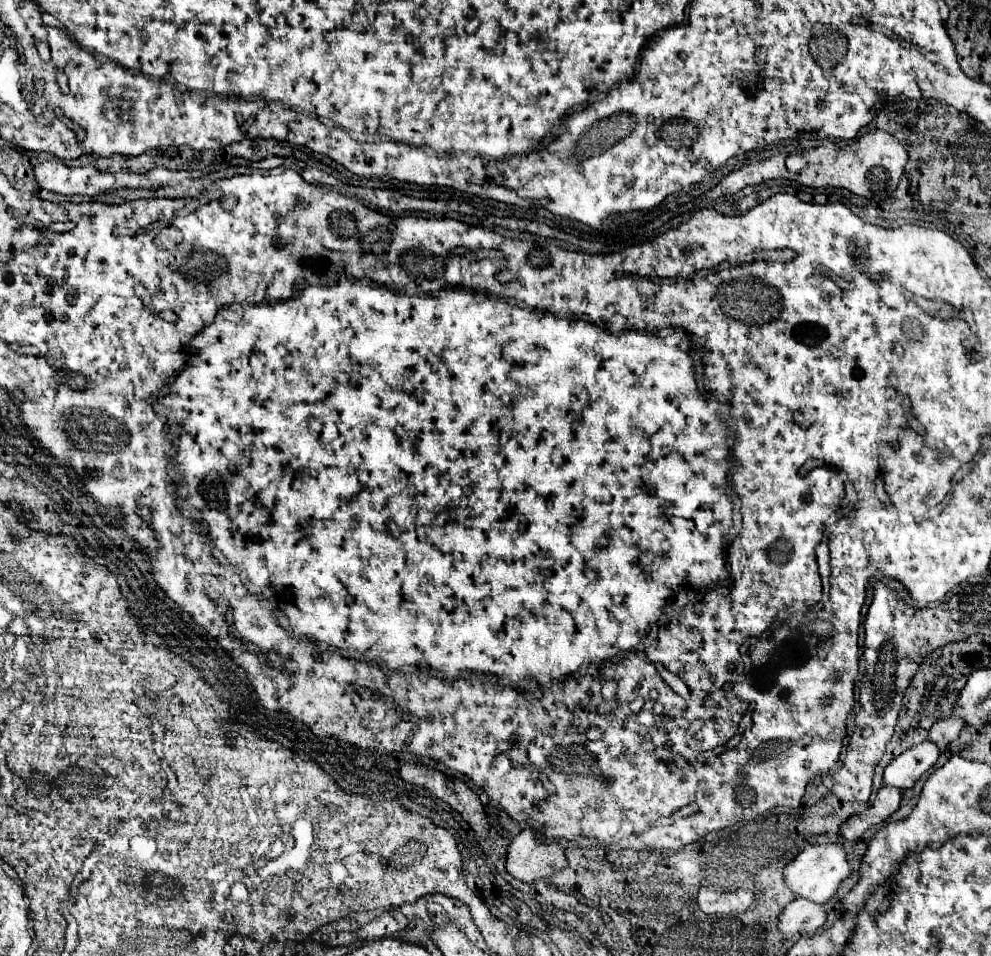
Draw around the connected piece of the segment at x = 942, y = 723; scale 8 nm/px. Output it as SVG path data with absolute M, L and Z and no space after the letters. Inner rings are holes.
M950 716L950 718L944 718L944 720L938 720L936 724L932 724L930 732L928 732L928 738L932 742L936 742L936 746L940 750L946 750L946 746L958 738L960 730L964 728L964 720L956 718L956 716Z

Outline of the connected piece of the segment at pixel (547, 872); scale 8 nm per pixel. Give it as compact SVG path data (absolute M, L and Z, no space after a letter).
M522 830L508 846L506 870L522 882L532 884L536 878L552 876L568 866L560 844L538 844L536 830Z

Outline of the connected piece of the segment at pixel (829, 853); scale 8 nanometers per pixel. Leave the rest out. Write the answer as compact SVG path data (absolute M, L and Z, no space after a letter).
M816 844L816 846L806 846L786 868L784 868L784 878L790 886L790 890L796 896L804 896L814 902L828 902L838 886L852 874L852 868L846 858L846 850L842 844Z

